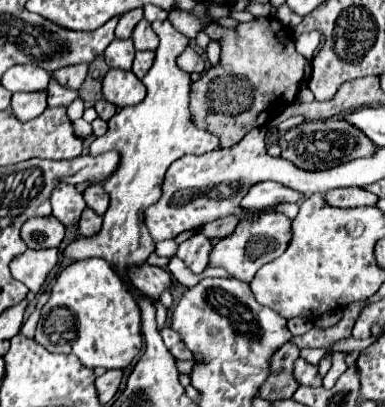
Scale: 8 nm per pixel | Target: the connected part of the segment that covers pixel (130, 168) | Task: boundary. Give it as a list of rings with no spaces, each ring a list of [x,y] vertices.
[[[155,21],[153,31],[159,37],[159,47],[155,51],[153,67],[143,77],[147,97],[133,107],[123,107],[121,111],[117,111],[109,119],[107,133],[97,137],[89,147],[91,155],[101,155],[105,151],[119,153],[119,167],[101,183],[101,187],[111,197],[111,205],[103,217],[103,227],[93,237],[71,241],[63,251],[63,257],[67,259],[103,257],[119,277],[129,275],[129,267],[143,265],[155,251],[155,241],[145,227],[145,211],[163,195],[163,175],[167,167],[183,155],[203,155],[219,147],[215,135],[197,129],[191,123],[191,79],[189,73],[181,71],[175,65],[177,55],[181,55],[189,45],[189,39],[181,35],[169,21]]]

